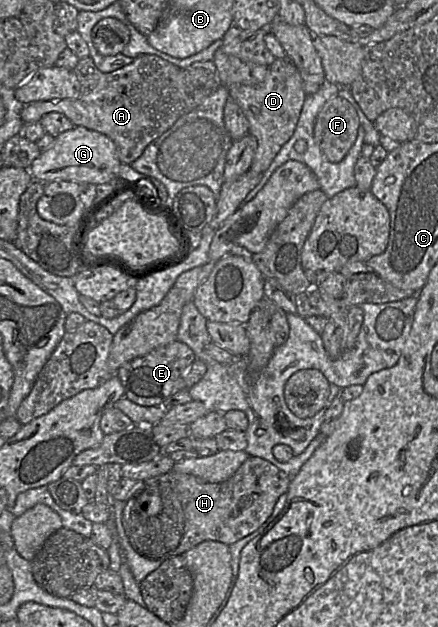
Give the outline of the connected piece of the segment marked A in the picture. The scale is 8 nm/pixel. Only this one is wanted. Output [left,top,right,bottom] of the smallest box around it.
[21,54,222,165]

